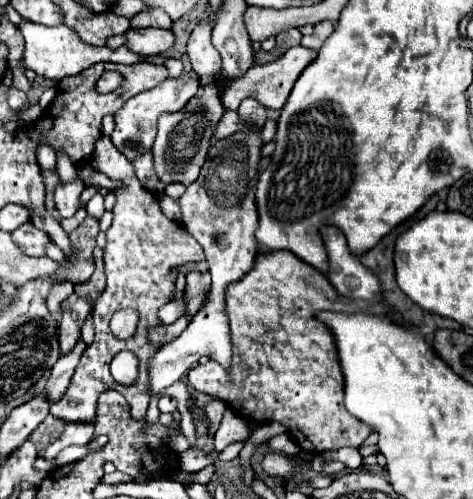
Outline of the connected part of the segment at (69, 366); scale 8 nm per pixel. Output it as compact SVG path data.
M79 341L73 353L61 357L61 359L55 363L55 367L53 367L53 371L51 371L51 377L49 377L49 381L47 381L47 387L45 387L45 391L43 391L43 397L45 397L49 403L55 403L57 399L61 399L61 395L65 395L65 391L67 391L67 387L69 387L69 377L73 377L73 371L75 371L75 367L77 367L79 357L81 357L83 351L85 351L85 345L83 345L83 341Z

